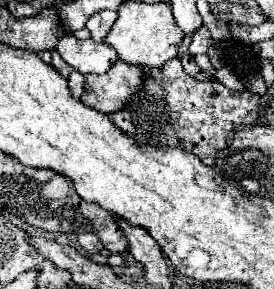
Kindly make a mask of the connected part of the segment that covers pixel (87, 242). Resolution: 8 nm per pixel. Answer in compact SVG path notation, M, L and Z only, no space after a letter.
M84 232L84 234L80 234L78 236L78 242L80 242L80 246L86 250L86 252L90 252L90 254L96 254L96 252L100 252L104 246L102 246L102 240L98 238L98 234L92 234L92 232Z

